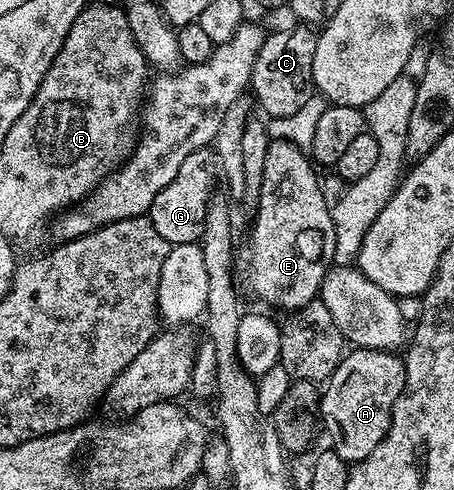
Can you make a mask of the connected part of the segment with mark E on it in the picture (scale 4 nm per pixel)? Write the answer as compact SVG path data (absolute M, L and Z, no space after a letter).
M275 140L270 144L264 171L266 176L259 188L256 204L258 214L254 217L250 242L246 245L246 281L260 300L267 301L278 309L293 311L304 307L321 294L324 275L334 265L336 231L330 214L332 205L329 200L326 202L326 197L322 194L322 185L318 182L319 170L312 164L311 158L288 141Z

